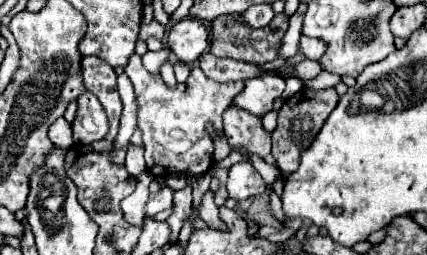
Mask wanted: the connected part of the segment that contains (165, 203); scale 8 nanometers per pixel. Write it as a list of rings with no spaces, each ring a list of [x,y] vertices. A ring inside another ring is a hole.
[[[164,187],[164,189],[156,191],[156,193],[150,193],[150,201],[146,205],[146,215],[154,215],[158,211],[172,209],[172,205],[174,205],[172,199],[174,199],[174,191],[168,189],[168,187]]]

